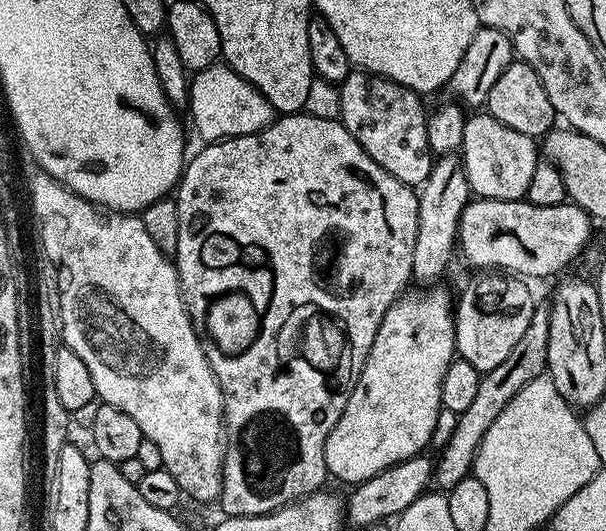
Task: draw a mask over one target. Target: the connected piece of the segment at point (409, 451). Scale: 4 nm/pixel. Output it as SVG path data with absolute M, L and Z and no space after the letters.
M429 287L424 291L417 291L421 293L406 291L389 308L387 315L383 315L383 323L379 323L379 335L375 335L375 343L371 343L371 351L367 355L363 371L359 375L359 379L347 399L347 407L343 407L343 415L339 415L339 423L335 423L331 435L327 435L327 443L325 444L325 467L330 478L338 477L339 480L346 481L349 487L356 487L361 482L371 479L379 471L386 469L388 465L398 465L401 461L406 461L412 457L424 454L428 450L425 448L430 448L433 432L435 431L435 419L439 419L439 411L441 410L443 375L447 373L447 367L455 360L457 351L455 323L453 322L455 316L455 297L454 294L451 295L447 290L441 288Z

